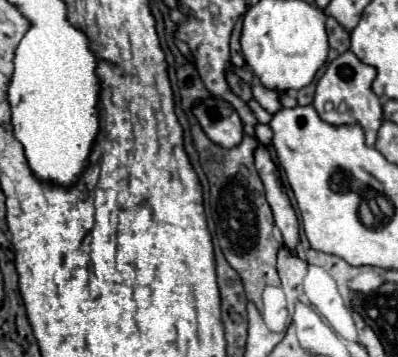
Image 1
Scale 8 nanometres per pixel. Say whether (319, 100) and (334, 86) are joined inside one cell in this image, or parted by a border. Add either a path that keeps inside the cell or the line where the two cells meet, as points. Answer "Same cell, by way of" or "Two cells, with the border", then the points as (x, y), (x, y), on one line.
Same cell, by way of (327, 92)

